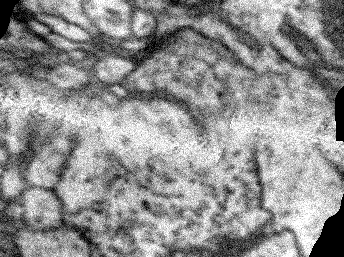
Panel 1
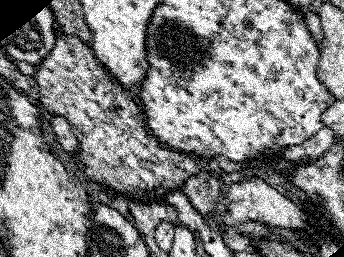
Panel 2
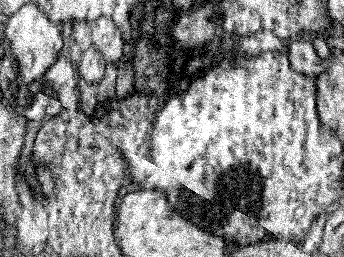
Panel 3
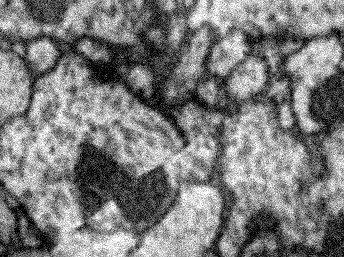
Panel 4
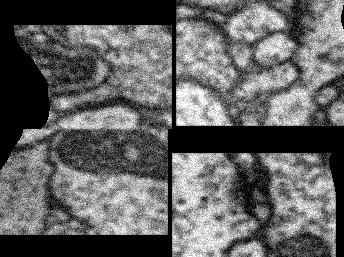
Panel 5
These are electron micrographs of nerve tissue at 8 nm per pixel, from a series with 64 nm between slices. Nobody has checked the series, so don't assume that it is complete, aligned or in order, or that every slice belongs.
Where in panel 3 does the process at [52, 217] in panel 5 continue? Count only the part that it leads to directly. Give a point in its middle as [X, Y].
[311, 243]

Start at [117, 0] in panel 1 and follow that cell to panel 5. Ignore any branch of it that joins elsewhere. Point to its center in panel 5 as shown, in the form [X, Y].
[278, 47]

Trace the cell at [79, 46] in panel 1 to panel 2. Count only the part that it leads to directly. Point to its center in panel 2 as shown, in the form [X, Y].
[236, 243]

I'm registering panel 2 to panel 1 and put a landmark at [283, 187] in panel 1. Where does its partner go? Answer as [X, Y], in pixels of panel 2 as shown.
[129, 7]

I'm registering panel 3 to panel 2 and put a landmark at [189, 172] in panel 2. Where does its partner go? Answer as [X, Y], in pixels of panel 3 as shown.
[149, 99]

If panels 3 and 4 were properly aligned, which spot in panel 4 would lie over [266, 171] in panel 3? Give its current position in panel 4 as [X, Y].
[77, 161]

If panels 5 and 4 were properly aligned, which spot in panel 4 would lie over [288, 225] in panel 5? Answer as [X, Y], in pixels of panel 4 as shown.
[81, 20]

